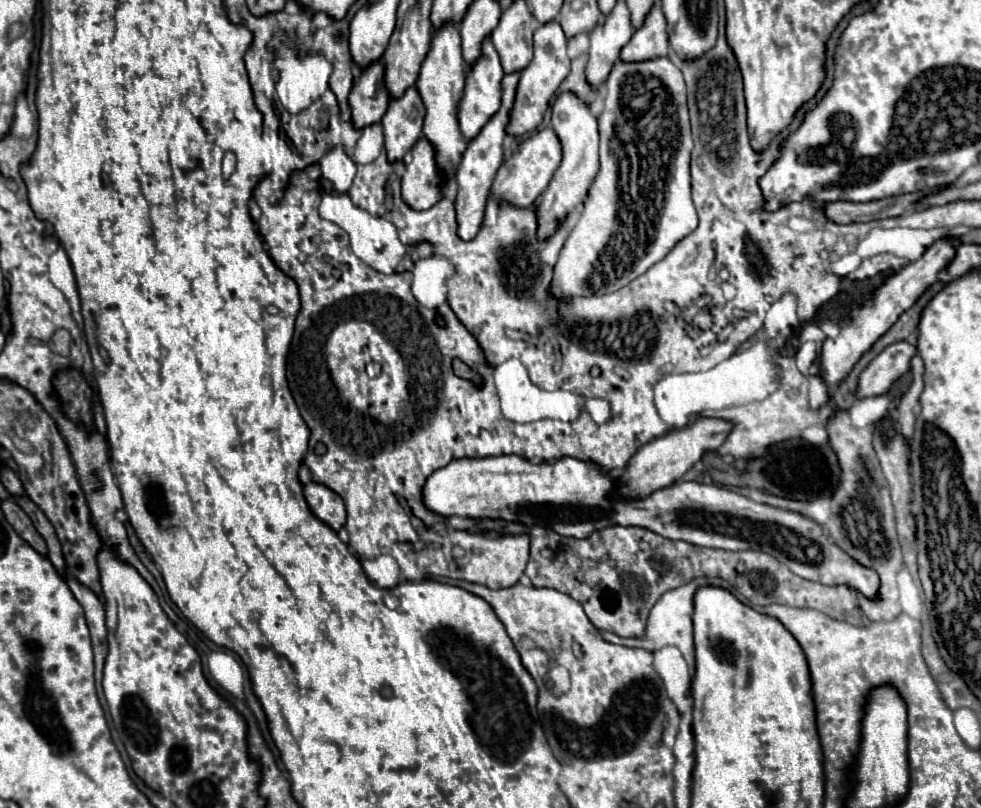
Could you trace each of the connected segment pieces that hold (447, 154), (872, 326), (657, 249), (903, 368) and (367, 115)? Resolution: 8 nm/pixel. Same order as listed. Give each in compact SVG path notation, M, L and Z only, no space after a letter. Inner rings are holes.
M448 23L442 29L434 31L434 39L430 45L430 51L426 55L426 61L422 63L420 77L416 81L416 89L426 105L426 119L424 119L424 137L436 145L436 161L440 161L440 173L444 177L454 177L456 167L460 165L462 153L466 149L466 141L460 133L458 121L456 121L456 101L460 101L460 89L464 89L464 59L462 59L462 47L460 47L460 31L456 25Z
M954 237L938 239L934 245L928 247L928 251L920 259L908 263L900 273L892 275L874 293L874 305L872 307L860 307L858 315L850 321L850 325L842 327L842 331L836 339L826 339L824 341L820 377L824 379L824 383L830 391L836 387L838 381L842 381L850 373L854 363L876 343L876 339L880 339L882 333L886 333L898 321L898 317L904 311L908 311L916 303L916 299L936 281L936 273L940 273L940 269L944 269L944 265L948 265L948 261L952 261L952 249L956 249L956 239Z
M668 57L640 63L618 61L606 81L604 111L598 123L600 171L588 191L582 215L554 265L552 295L562 301L604 295L626 287L654 263L664 259L678 241L698 227L698 215L690 197L690 153L694 141L688 121L686 85L680 69Z
M898 341L898 343L888 345L860 373L856 397L866 399L866 397L876 397L876 395L886 393L892 387L892 383L910 369L910 359L916 353L918 353L916 345L908 341Z
M380 61L364 69L358 85L352 89L348 103L352 109L352 125L364 129L368 125L380 123L384 109L388 109L388 91L384 87L384 67Z

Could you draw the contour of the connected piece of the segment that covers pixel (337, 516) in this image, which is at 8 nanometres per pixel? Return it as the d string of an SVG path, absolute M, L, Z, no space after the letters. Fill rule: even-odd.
M312 481L312 483L304 485L304 495L306 495L310 509L314 511L314 515L320 521L330 525L334 531L338 531L344 525L346 509L344 509L344 501L338 493L332 493L326 485Z

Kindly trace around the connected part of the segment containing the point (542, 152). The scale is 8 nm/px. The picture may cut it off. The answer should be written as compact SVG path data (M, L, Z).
M542 129L542 131L534 133L532 137L522 141L518 151L508 161L502 163L502 167L498 169L496 179L492 183L492 189L488 193L488 199L498 201L498 203L516 205L520 209L532 207L536 203L536 199L548 187L554 171L560 165L560 159L562 159L562 147L560 147L556 133L552 129Z

